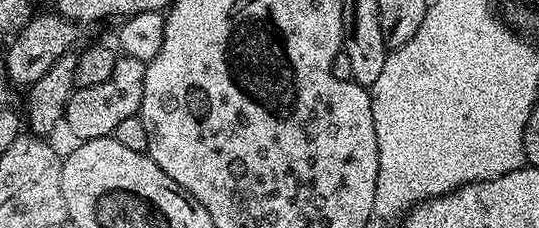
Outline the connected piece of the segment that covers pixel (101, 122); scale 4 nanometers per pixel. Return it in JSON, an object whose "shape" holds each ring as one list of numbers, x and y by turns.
{"shape":[[122,54,111,69,111,77,100,85,77,87,69,96,65,106,64,130,74,135,74,140,104,139,112,136,115,125,122,123,126,117,138,114,143,101,143,77,145,63,127,54]]}

